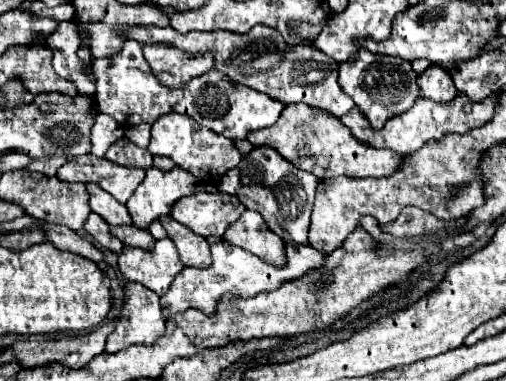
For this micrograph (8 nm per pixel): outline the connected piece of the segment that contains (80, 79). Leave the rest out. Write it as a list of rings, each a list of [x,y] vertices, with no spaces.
[[[60,22],[58,30],[46,38],[46,46],[52,50],[52,66],[58,72],[60,78],[66,78],[68,82],[74,82],[80,96],[94,96],[96,84],[86,72],[90,72],[90,62],[82,62],[78,58],[78,34],[74,32],[76,24]]]

